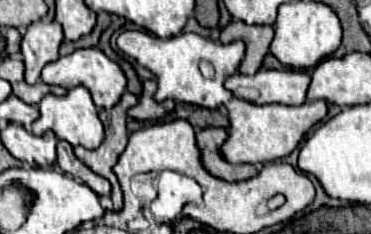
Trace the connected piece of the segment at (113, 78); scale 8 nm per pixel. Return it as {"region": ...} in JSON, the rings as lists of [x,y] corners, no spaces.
{"region":[[[83,48],[83,50],[75,50],[69,56],[61,56],[59,60],[55,60],[43,68],[41,78],[45,84],[63,86],[67,90],[75,88],[79,84],[85,86],[91,92],[91,98],[99,108],[113,108],[127,88],[127,78],[123,74],[123,70],[113,60],[109,60],[99,48]]]}

